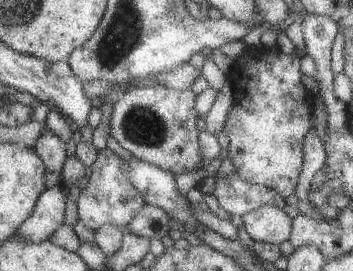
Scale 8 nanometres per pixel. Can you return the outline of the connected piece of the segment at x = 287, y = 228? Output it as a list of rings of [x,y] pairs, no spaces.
[[[263,205],[242,217],[254,241],[282,245],[291,236],[293,220],[282,208]]]

